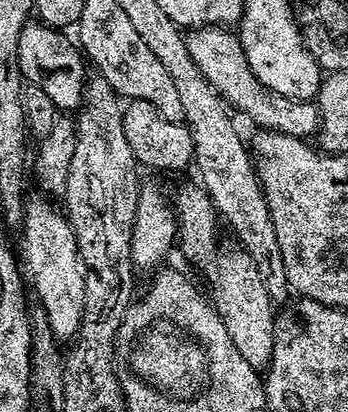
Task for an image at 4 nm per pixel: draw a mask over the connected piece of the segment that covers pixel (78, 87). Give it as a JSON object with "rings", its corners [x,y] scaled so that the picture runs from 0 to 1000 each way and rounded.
{"rings":[[[86,44],[55,83],[55,160],[63,187],[86,204],[124,209],[167,267],[230,265],[244,228],[250,146],[236,119],[167,73],[106,44]]]}

